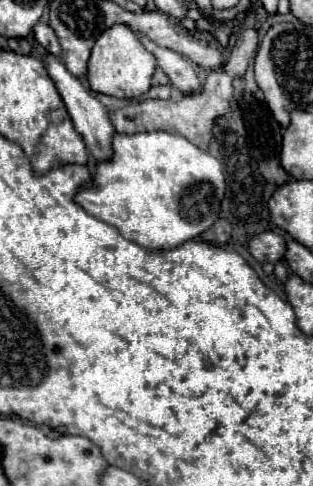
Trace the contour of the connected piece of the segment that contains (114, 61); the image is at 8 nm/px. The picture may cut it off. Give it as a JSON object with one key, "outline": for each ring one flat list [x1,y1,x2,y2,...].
{"outline":[[113,25,107,31,103,31,101,37,95,41,87,67,87,79,95,93,133,99,145,95,151,89,151,77,155,67,155,57,139,43,133,31,127,25]]}

